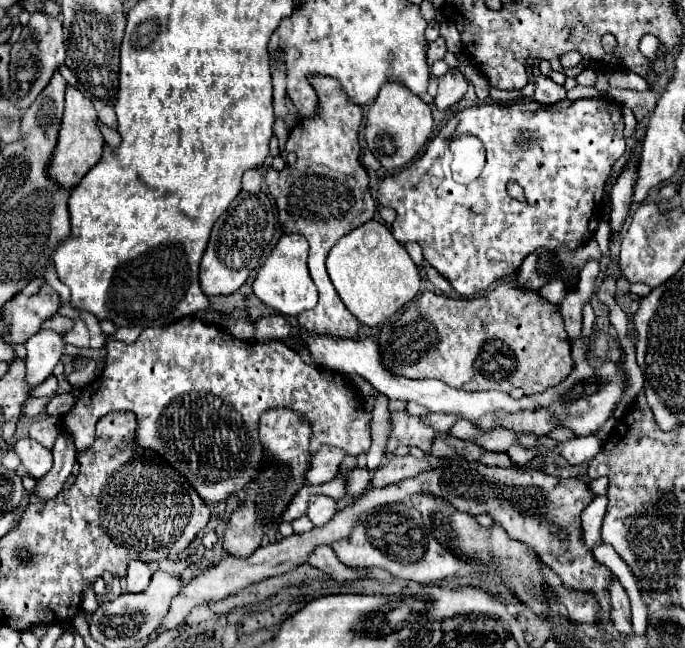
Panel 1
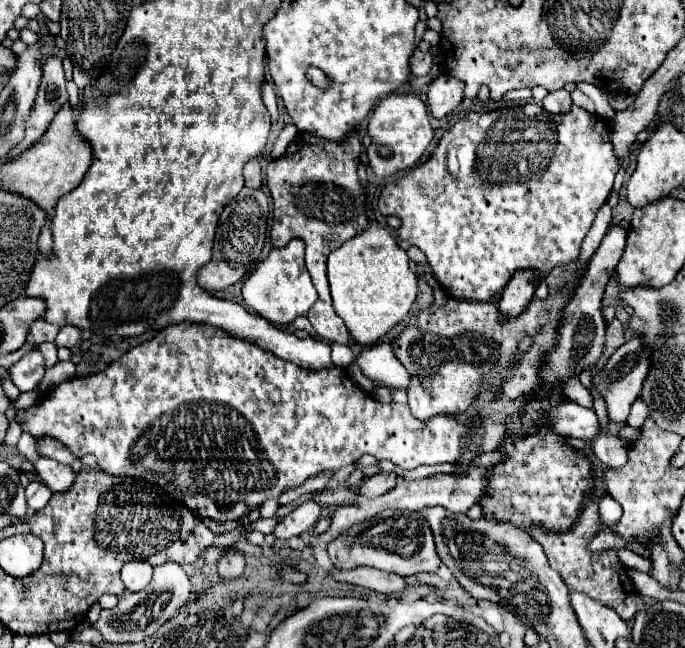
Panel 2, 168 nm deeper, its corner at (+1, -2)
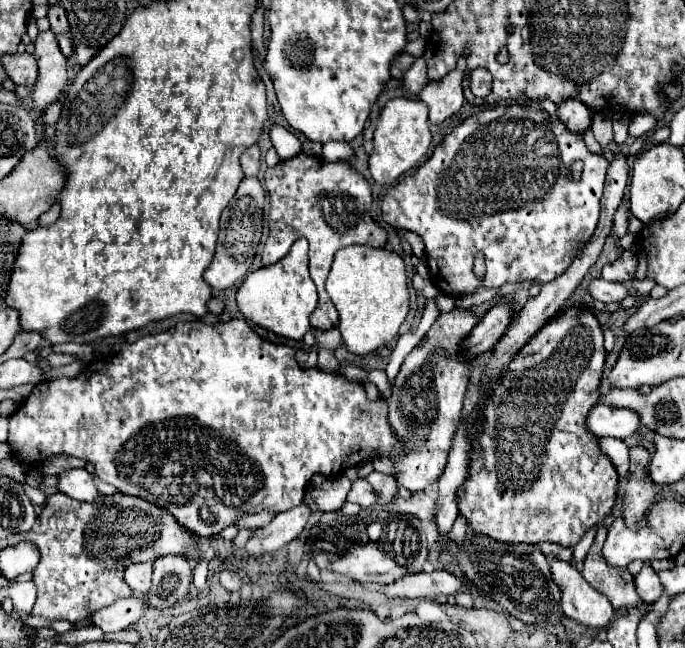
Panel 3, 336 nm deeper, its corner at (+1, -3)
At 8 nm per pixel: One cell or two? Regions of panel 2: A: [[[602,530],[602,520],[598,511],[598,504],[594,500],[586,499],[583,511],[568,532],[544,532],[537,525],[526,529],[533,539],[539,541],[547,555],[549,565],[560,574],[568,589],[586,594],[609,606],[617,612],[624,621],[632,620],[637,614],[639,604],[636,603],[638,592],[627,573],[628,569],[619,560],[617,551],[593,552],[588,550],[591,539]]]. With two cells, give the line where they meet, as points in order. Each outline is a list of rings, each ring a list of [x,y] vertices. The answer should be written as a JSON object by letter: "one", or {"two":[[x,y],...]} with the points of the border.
{"A":"one"}

